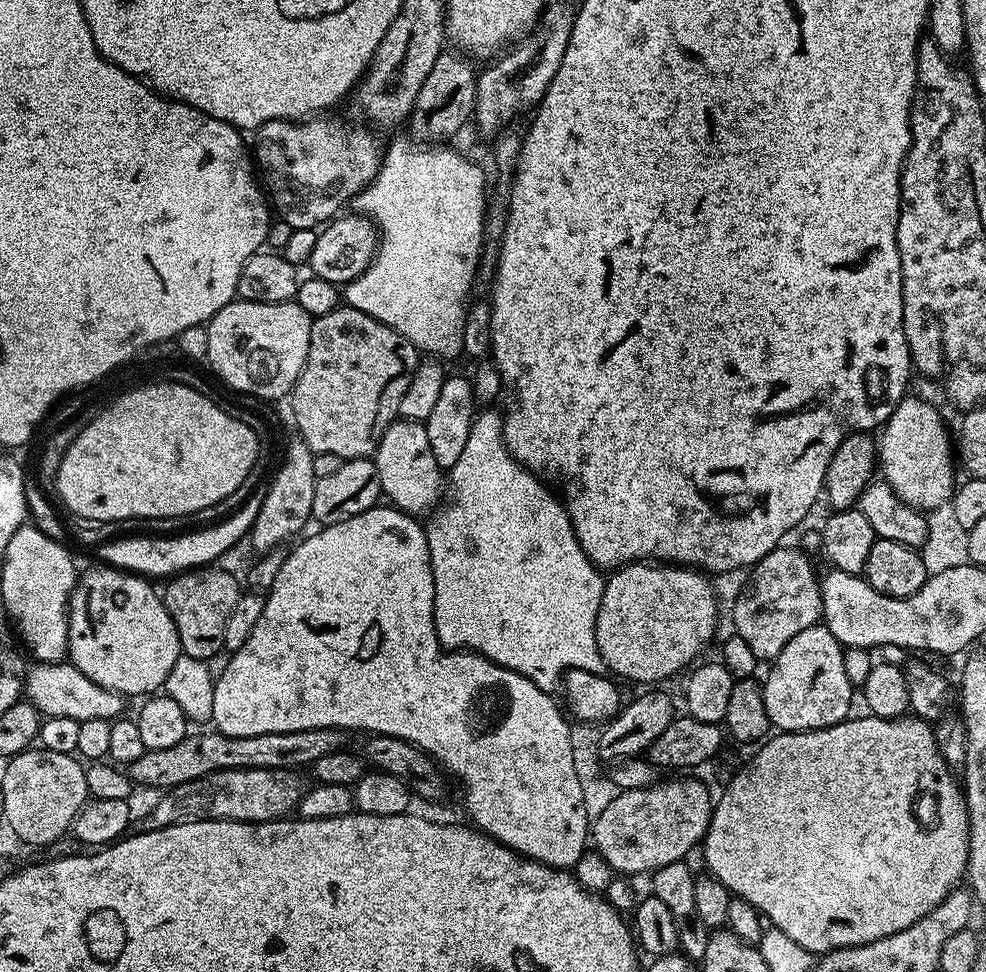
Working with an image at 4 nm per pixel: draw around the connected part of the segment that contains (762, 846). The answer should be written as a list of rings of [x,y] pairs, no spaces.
[[[871,714],[863,715],[853,715],[829,728],[769,735],[755,749],[757,752],[753,754],[752,761],[748,760],[734,774],[733,780],[723,785],[724,793],[715,801],[712,821],[702,841],[707,875],[713,880],[720,880],[733,897],[745,899],[771,927],[782,930],[782,934],[794,938],[798,946],[813,954],[878,942],[878,938],[886,938],[890,934],[898,934],[898,930],[906,930],[906,926],[914,926],[918,918],[930,914],[930,910],[934,910],[934,906],[938,906],[938,902],[942,902],[942,898],[946,898],[966,876],[968,811],[957,777],[936,748],[933,725],[919,718],[887,720]]]

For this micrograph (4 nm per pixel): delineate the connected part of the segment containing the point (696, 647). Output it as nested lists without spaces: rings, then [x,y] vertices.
[[[633,562],[617,567],[615,571],[605,579],[602,606],[598,606],[598,618],[596,619],[598,654],[602,654],[602,662],[604,663],[605,669],[607,669],[613,677],[619,678],[621,681],[633,680],[636,684],[644,684],[640,686],[656,686],[659,685],[656,684],[659,680],[668,680],[671,676],[678,675],[680,671],[683,673],[685,669],[697,659],[695,656],[711,642],[712,635],[716,632],[716,592],[712,589],[712,584],[707,579],[711,580],[703,571],[691,566],[681,566],[667,562]]]

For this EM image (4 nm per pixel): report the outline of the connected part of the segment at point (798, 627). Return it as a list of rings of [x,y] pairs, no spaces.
[[[787,546],[766,554],[766,558],[758,561],[748,574],[744,589],[732,604],[732,628],[750,646],[757,661],[771,662],[794,634],[802,634],[802,630],[821,623],[818,580],[815,575],[812,577],[807,558],[798,549]]]

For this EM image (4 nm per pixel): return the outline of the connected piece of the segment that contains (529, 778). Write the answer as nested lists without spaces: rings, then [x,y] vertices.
[[[377,506],[362,514],[354,514],[354,518],[346,518],[346,522],[323,525],[316,530],[320,532],[313,536],[305,535],[299,541],[301,544],[292,553],[289,551],[285,555],[282,570],[278,570],[278,578],[274,578],[274,586],[264,596],[264,609],[262,618],[258,618],[258,626],[250,630],[250,638],[246,638],[240,649],[227,657],[228,665],[218,672],[211,723],[215,731],[238,738],[315,728],[357,728],[360,734],[402,738],[427,752],[451,779],[453,776],[464,787],[464,808],[473,820],[469,821],[479,831],[528,860],[536,860],[551,868],[572,870],[589,843],[590,819],[583,805],[582,785],[574,770],[571,749],[574,729],[568,725],[569,717],[561,705],[561,709],[556,705],[555,695],[534,686],[530,678],[514,670],[506,670],[476,652],[446,650],[440,645],[434,630],[434,574],[428,549],[428,533],[416,520],[419,519],[415,515],[401,512],[399,508]]]

